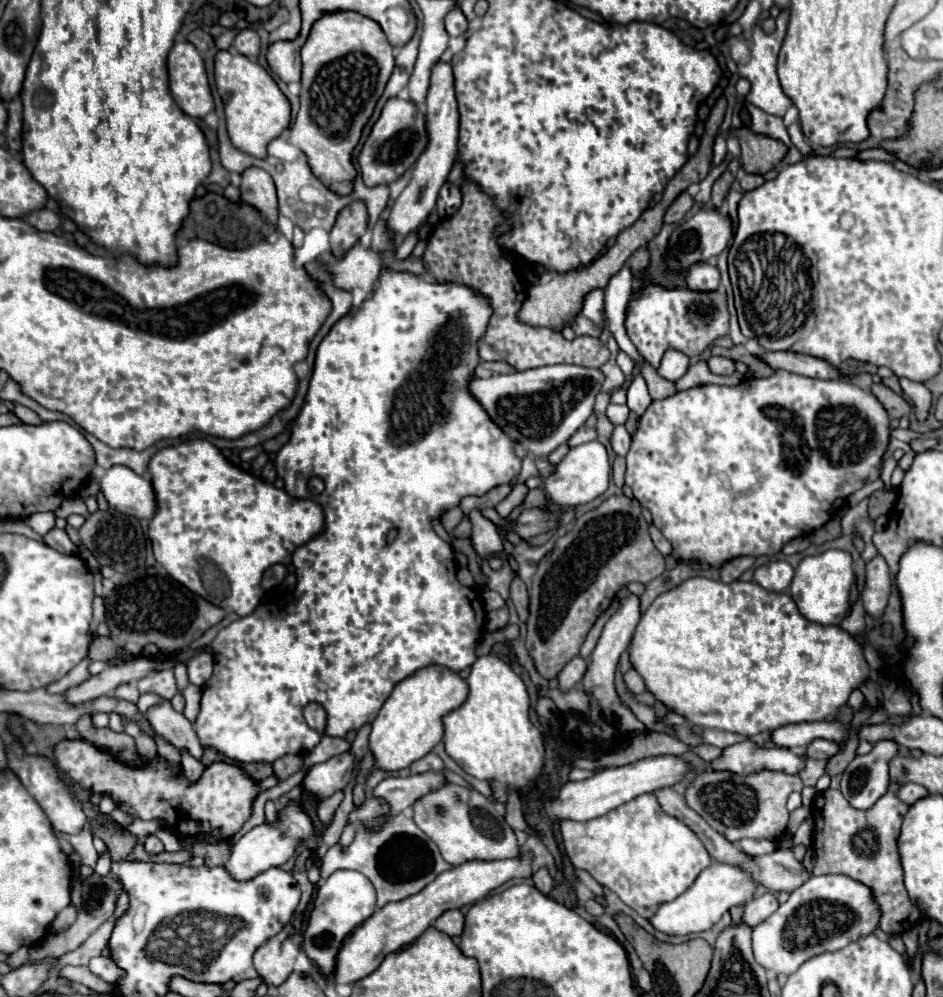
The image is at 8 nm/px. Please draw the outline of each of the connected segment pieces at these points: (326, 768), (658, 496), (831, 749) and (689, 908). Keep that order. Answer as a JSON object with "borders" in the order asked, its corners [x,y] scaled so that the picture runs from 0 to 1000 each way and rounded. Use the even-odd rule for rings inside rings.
{"borders":[[[[372,754],[359,756],[343,766],[334,766],[323,776],[319,788],[336,804],[343,804],[345,800],[353,798],[357,792],[364,792],[368,788],[370,778],[372,778],[372,770],[374,770]]],[[[822,371],[815,379],[794,379],[788,381],[782,387],[758,387],[758,385],[745,385],[731,389],[726,393],[718,393],[703,401],[692,401],[684,415],[678,419],[676,433],[671,437],[669,451],[665,455],[665,473],[663,473],[663,485],[669,487],[673,499],[688,510],[692,518],[692,526],[703,534],[703,538],[712,544],[714,554],[718,562],[724,564],[748,564],[752,568],[765,570],[769,564],[782,560],[782,558],[820,558],[830,552],[835,544],[849,536],[858,536],[860,532],[873,528],[885,514],[888,499],[896,499],[898,493],[894,493],[894,487],[900,487],[900,495],[911,491],[919,481],[922,475],[928,475],[934,457],[943,443],[943,417],[938,409],[934,409],[932,401],[900,383],[894,381],[866,381],[858,377],[839,375],[832,371]]],[[[871,740],[862,742],[862,744],[854,750],[854,758],[858,758],[858,760],[869,760],[869,762],[877,762],[877,760],[881,760],[881,758],[888,756],[888,754],[890,754],[890,750],[888,750],[885,744],[881,744],[881,742],[871,742]]],[[[756,865],[752,871],[748,871],[739,879],[739,883],[722,899],[718,899],[712,905],[699,907],[699,911],[688,921],[688,925],[695,933],[709,937],[709,939],[741,937],[745,933],[752,933],[758,925],[762,925],[767,915],[792,905],[799,899],[799,893],[801,893],[801,885],[794,881],[794,877],[786,875],[779,869]]]]}

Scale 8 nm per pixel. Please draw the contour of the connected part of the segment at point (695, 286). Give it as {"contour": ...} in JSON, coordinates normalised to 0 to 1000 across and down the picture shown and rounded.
{"contour":[[[737,265],[729,275],[729,289],[735,293],[758,293],[762,289],[762,271],[754,265]]]}

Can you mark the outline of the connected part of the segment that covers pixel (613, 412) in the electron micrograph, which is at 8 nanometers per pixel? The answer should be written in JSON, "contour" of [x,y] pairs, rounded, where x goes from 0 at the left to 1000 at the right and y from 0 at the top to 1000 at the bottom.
{"contour":[[[646,405],[644,409],[644,417],[650,425],[663,425],[667,419],[667,409],[665,407],[656,407],[656,405]]]}

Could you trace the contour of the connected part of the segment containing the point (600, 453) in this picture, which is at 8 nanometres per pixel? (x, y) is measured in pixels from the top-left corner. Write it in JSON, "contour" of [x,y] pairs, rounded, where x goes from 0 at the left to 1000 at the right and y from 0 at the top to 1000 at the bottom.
{"contour":[[[635,441],[620,443],[620,445],[614,445],[614,447],[606,449],[603,455],[591,465],[589,473],[580,479],[578,495],[582,497],[584,504],[593,506],[595,510],[622,506],[622,504],[631,502],[633,497],[637,497],[644,491],[646,475],[648,475],[648,465],[646,465],[644,449]]]}

